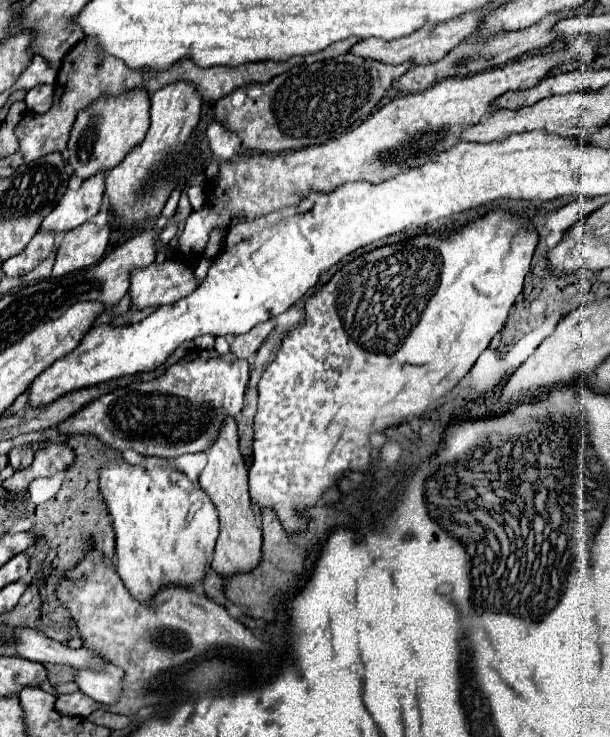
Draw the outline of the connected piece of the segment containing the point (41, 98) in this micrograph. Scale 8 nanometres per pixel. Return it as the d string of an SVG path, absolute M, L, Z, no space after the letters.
M41 84L41 86L31 88L27 92L27 98L25 98L27 110L31 110L35 114L47 112L51 108L51 104L53 104L53 96L55 96L55 90L49 84Z

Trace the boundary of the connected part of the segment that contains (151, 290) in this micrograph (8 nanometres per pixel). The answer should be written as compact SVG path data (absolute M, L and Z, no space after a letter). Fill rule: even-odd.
M167 258L163 264L153 262L145 268L135 268L129 282L133 310L173 304L183 296L189 296L199 286L193 268L181 258Z

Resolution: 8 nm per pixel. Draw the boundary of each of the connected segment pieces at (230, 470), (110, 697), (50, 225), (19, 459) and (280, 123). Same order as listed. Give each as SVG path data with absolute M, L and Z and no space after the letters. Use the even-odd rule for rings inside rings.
M233 418L225 420L225 424L219 432L219 438L215 440L213 448L205 450L205 454L207 454L209 462L207 462L205 470L199 474L199 484L209 494L211 502L215 504L215 508L219 512L219 524L221 524L211 568L219 576L231 578L235 574L245 574L259 566L261 542L263 542L263 532L261 532L255 512L251 510L251 498L247 494L247 464L239 452L237 424Z
M111 664L111 666L107 666L101 672L77 670L75 682L81 688L81 692L85 692L95 702L113 706L121 698L123 678L125 678L125 672L119 666Z
M105 174L91 176L81 184L79 190L67 190L53 212L43 220L41 230L65 232L93 220L103 200L103 178Z
M21 444L21 446L13 446L9 452L9 464L13 470L23 470L29 468L33 462L33 448L29 448L29 444Z
M353 54L309 66L295 66L267 84L259 84L259 90L256 84L249 84L225 96L215 104L215 120L227 130L237 132L245 148L259 152L283 152L323 144L365 120L385 96L385 90L391 88L391 82L407 72L409 66L409 62L391 66ZM251 89L258 96L249 96Z

